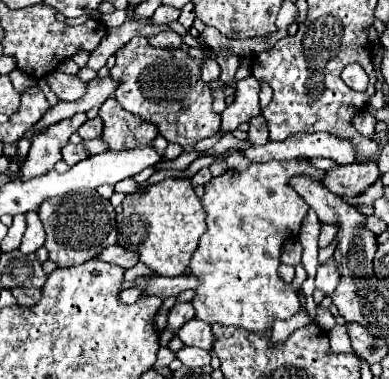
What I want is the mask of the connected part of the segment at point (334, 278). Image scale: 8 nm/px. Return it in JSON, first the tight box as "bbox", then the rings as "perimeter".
{"bbox":[316,259,340,295],"perimeter":[[[328,259],[324,265],[318,265],[316,273],[316,289],[320,289],[324,295],[332,295],[340,283],[338,269],[334,267],[334,259]]]}

